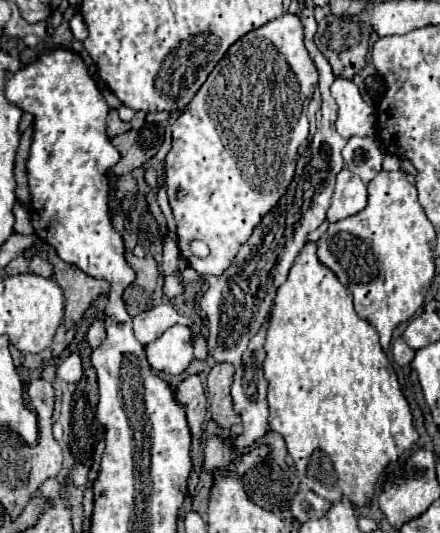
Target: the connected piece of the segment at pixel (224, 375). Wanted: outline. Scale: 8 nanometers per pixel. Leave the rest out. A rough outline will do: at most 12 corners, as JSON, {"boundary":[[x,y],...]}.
{"boundary":[[217,364],[207,374],[209,412],[219,428],[233,428],[229,388],[233,366]]}

